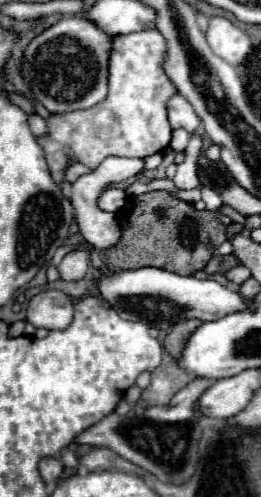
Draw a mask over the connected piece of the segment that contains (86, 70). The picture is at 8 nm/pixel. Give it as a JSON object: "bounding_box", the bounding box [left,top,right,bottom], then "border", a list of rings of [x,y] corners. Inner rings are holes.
{"bounding_box":[20,16,112,112],"border":[[[68,16],[54,26],[46,28],[42,34],[38,34],[24,50],[22,64],[20,64],[20,76],[24,78],[26,88],[32,92],[32,96],[48,110],[48,112],[66,112],[66,110],[84,110],[90,106],[96,106],[106,98],[108,94],[108,56],[110,56],[110,42],[112,36],[102,34],[98,26],[92,22],[86,22],[82,16]]]}

